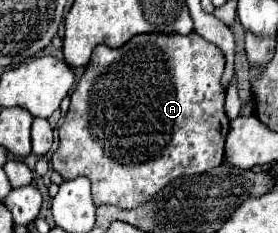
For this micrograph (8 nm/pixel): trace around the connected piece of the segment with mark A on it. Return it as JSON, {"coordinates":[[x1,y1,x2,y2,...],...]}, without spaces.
{"coordinates":[[197,32,187,36,137,34,121,48,97,46,85,74,71,94,71,108,59,128,59,148,51,156,53,170,59,172,63,180,87,176,93,186,95,206,137,208,173,180,217,168,223,160,229,132,229,118,223,110,223,68,223,52]]}

